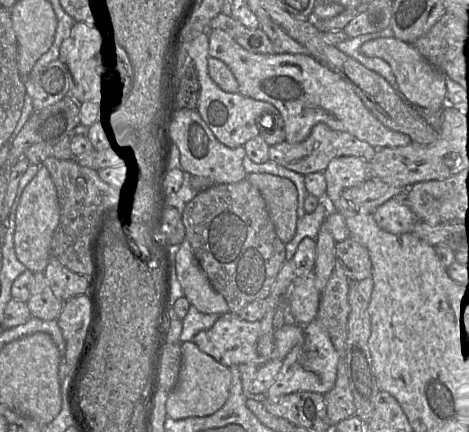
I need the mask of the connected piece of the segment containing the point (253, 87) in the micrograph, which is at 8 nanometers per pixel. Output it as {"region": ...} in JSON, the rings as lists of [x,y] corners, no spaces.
{"region":[[[214,28],[209,32],[209,55],[223,61],[229,67],[238,81],[240,94],[268,102],[279,110],[284,121],[286,141],[289,143],[303,142],[318,123],[325,123],[334,130],[347,132],[357,139],[367,142],[375,149],[405,146],[411,143],[408,135],[391,130],[378,121],[364,106],[348,81],[321,64],[310,54],[252,53],[240,46],[224,30]]]}

